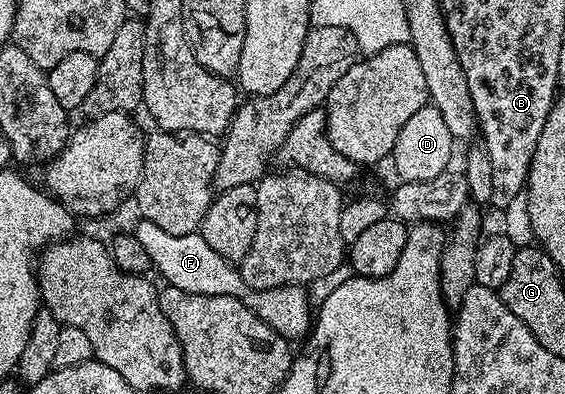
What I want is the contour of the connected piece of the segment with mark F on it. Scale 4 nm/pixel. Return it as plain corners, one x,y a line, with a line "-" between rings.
144,219
138,220
137,229
135,228
135,236
139,239
139,243
143,246
143,251
147,251
147,255
151,259
153,269
161,272
162,282
165,285
174,285
183,291
191,291
195,295
223,295
224,297
241,298
241,289
247,288
248,284
243,279
240,268
234,262
223,259
223,255
219,255
219,251
214,251
207,239
201,237
200,232
188,233
187,235
171,235
171,231
163,231
163,227
151,223

